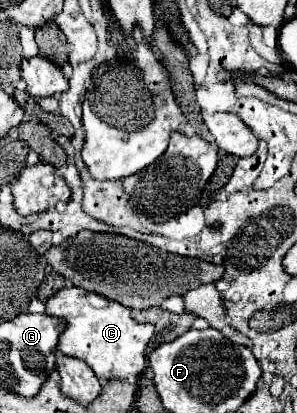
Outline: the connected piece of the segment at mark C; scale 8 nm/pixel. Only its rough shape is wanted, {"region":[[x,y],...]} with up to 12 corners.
{"region":[[64,287],[46,313],[66,321],[58,349],[100,379],[146,369],[150,323]]}

